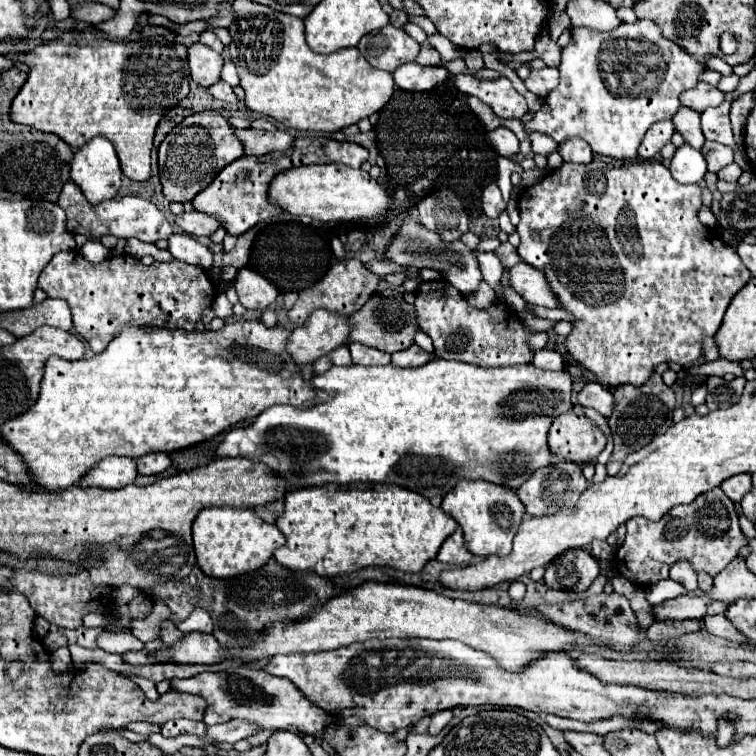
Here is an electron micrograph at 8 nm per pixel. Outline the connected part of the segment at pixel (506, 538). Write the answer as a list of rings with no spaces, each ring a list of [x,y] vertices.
[[[462,481],[442,501],[442,509],[452,515],[464,531],[466,549],[474,555],[508,555],[512,551],[512,539],[522,523],[524,505],[518,495],[502,485],[488,481]]]

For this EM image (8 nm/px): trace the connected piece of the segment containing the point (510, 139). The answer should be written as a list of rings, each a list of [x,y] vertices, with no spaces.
[[[498,127],[498,129],[488,133],[488,139],[490,139],[490,145],[492,145],[492,149],[494,149],[494,153],[498,157],[514,157],[514,155],[518,155],[520,141],[510,129]]]

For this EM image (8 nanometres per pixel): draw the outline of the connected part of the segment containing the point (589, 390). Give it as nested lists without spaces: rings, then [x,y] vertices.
[[[586,383],[584,389],[578,393],[578,405],[594,407],[604,417],[610,417],[616,401],[614,401],[614,395],[608,387],[602,387],[600,383]]]

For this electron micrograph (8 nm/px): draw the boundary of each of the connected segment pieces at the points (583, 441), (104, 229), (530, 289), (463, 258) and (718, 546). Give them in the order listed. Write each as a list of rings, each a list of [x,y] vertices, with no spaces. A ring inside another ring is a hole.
[[[576,409],[556,417],[548,433],[552,455],[578,465],[594,461],[606,443],[606,433]]]
[[[68,181],[62,187],[58,205],[66,211],[68,217],[68,231],[72,233],[82,233],[88,239],[100,239],[102,235],[114,235],[114,237],[122,237],[122,239],[130,239],[136,237],[144,243],[156,243],[160,239],[168,239],[174,229],[168,223],[168,219],[158,211],[158,207],[142,197],[120,197],[120,199],[110,199],[110,201],[102,201],[100,205],[90,205],[86,201],[86,197],[82,195],[80,187],[74,185],[72,181]]]
[[[524,261],[514,265],[510,269],[510,283],[514,291],[524,297],[526,303],[556,309],[556,295],[552,295],[548,279],[544,279],[544,273],[536,271],[532,265]]]
[[[406,217],[400,223],[398,233],[392,237],[390,245],[386,247],[386,259],[402,265],[402,267],[416,267],[416,269],[434,269],[438,271],[448,283],[452,283],[456,289],[466,293],[474,293],[478,291],[478,285],[482,281],[482,273],[476,261],[476,255],[472,253],[470,247],[466,247],[460,239],[454,243],[444,243],[444,239],[440,239],[440,235],[436,235],[436,231],[428,231],[424,229],[422,223],[418,223],[412,217]]]
[[[720,487],[700,495],[690,505],[676,505],[660,521],[632,517],[626,527],[626,539],[616,551],[618,571],[640,587],[668,579],[668,569],[676,561],[688,561],[696,573],[708,573],[710,577],[716,577],[734,557],[738,557],[740,547],[748,543],[740,531],[734,503]]]

